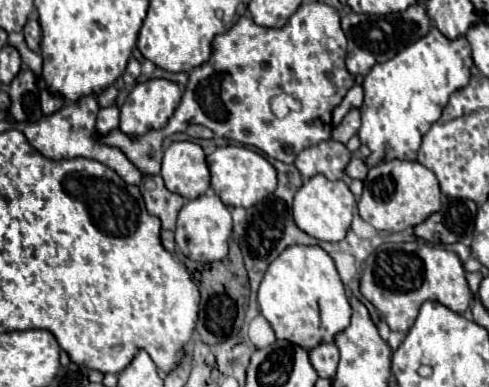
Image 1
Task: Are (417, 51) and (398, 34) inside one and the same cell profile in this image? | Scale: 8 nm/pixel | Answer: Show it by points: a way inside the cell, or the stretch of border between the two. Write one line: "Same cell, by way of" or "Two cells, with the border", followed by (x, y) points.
Two cells, with the border (387, 61), (393, 58), (393, 55), (398, 54), (402, 48), (408, 46), (409, 43), (416, 42), (417, 39), (428, 34), (432, 27)

